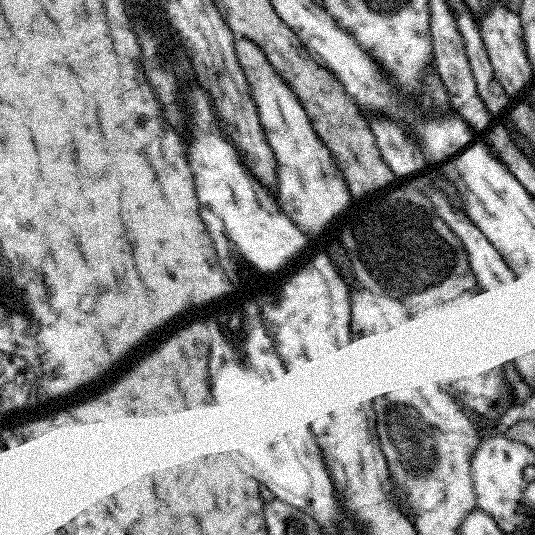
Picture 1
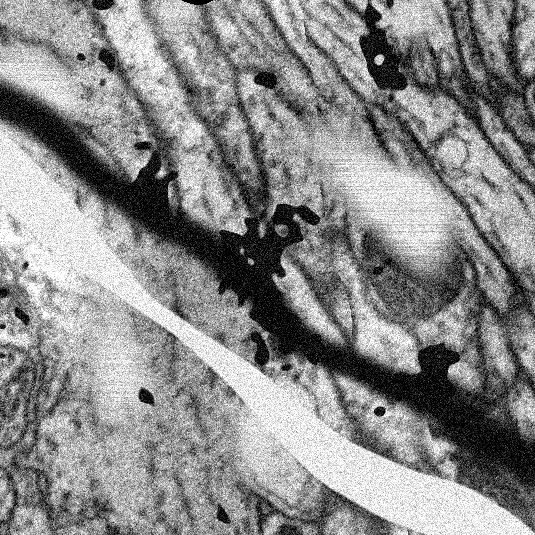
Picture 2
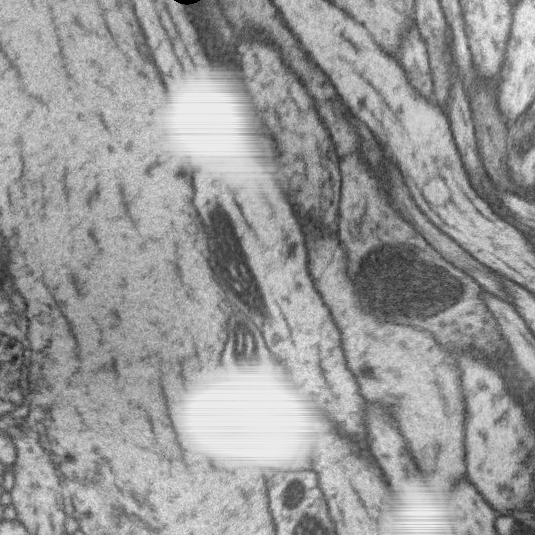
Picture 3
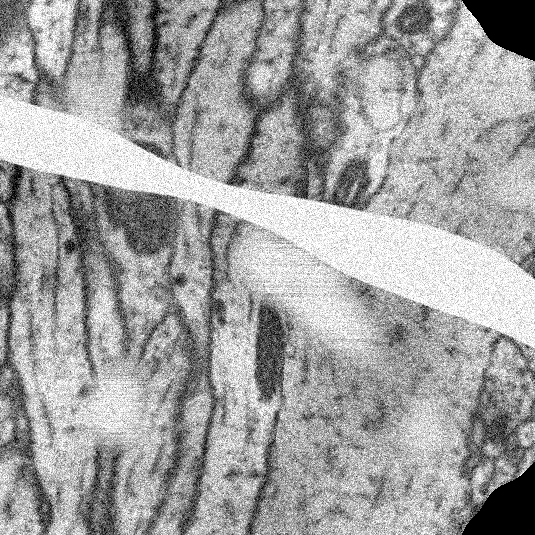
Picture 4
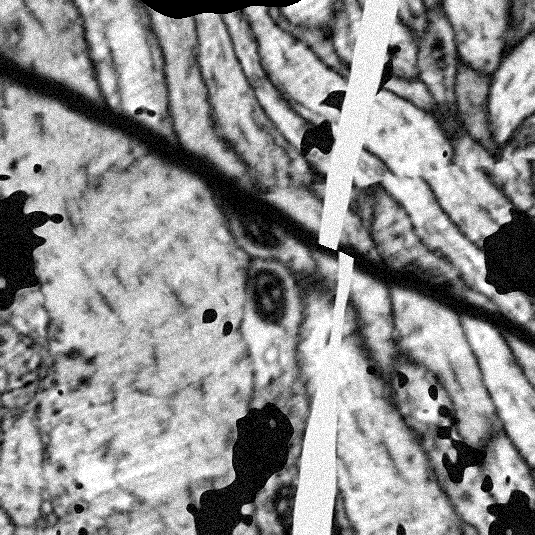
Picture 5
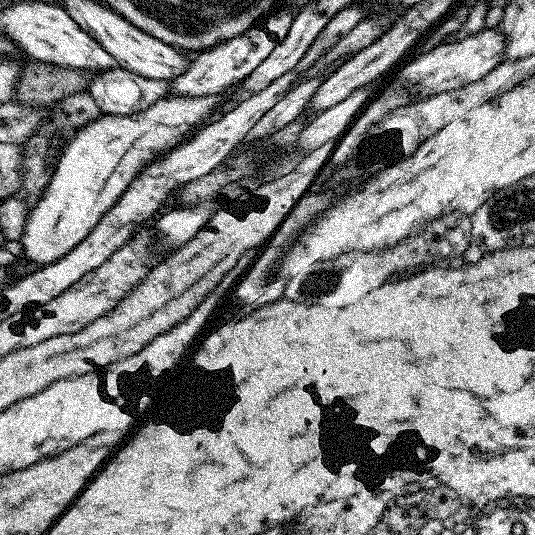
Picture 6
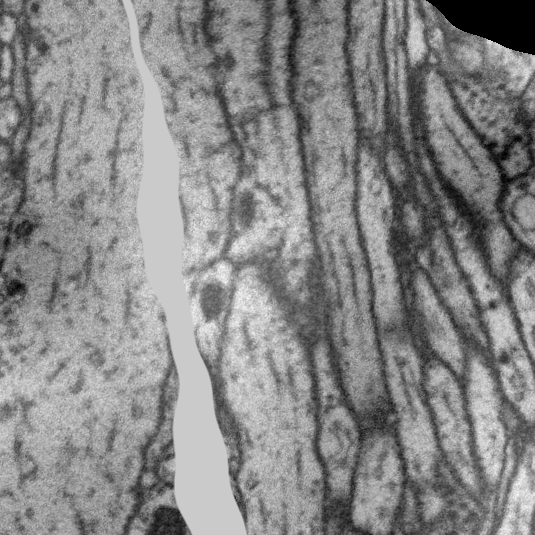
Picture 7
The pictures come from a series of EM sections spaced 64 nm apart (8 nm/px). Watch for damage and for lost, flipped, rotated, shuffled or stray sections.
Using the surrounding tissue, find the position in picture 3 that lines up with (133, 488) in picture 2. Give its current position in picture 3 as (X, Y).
(141, 466)

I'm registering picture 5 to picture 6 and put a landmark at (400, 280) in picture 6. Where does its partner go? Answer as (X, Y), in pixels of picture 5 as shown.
(253, 380)

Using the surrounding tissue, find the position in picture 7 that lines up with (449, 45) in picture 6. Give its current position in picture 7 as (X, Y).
(401, 505)

